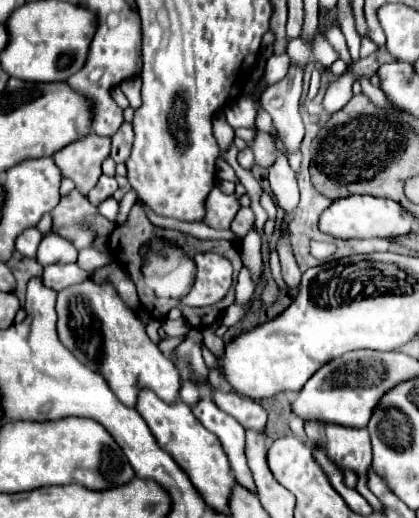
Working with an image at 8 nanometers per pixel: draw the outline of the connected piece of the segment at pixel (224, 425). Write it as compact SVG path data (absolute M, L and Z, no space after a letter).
M204 394L192 408L194 416L210 430L214 432L220 442L222 448L230 460L230 466L234 470L236 480L242 486L248 486L248 490L254 492L256 486L252 486L252 472L248 470L246 464L246 456L244 456L244 428L226 412L222 412L208 394Z

